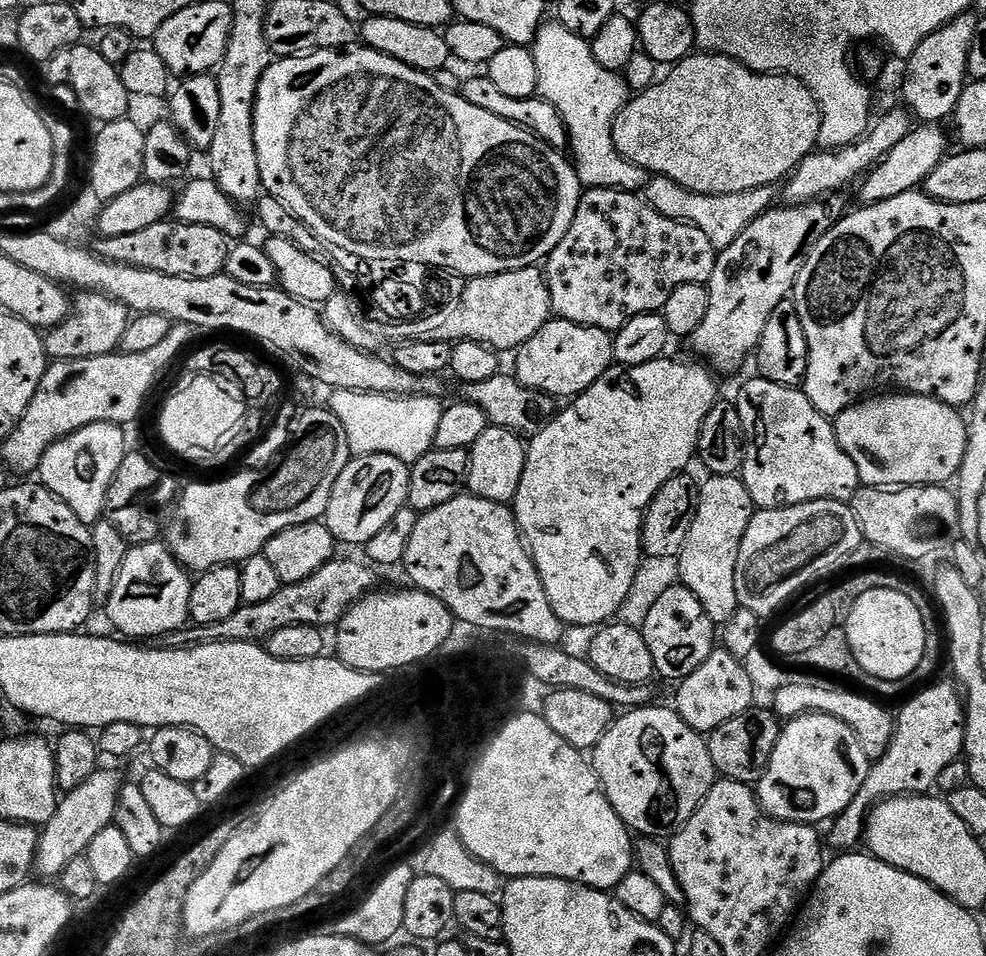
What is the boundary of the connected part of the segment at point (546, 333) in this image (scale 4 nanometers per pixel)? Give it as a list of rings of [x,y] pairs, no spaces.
[[[559,318],[549,319],[548,323],[542,326],[542,330],[538,330],[538,334],[534,334],[534,338],[527,340],[515,353],[514,378],[523,388],[544,392],[553,398],[561,398],[560,396],[575,398],[590,386],[594,386],[594,382],[598,382],[598,378],[602,378],[602,374],[606,374],[606,370],[613,367],[612,341],[613,337],[601,328],[582,326]]]

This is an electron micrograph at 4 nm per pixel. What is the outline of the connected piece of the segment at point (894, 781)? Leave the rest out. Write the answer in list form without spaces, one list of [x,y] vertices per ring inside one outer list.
[[[951,679],[948,680],[922,689],[913,700],[905,702],[900,716],[898,712],[894,720],[892,744],[882,759],[869,767],[866,782],[862,782],[858,794],[846,811],[831,821],[829,828],[832,829],[828,836],[826,832],[827,843],[840,848],[836,850],[856,850],[861,847],[866,836],[868,814],[881,800],[891,800],[893,796],[931,793],[936,788],[938,774],[942,774],[942,769],[964,756],[966,704],[961,689]]]

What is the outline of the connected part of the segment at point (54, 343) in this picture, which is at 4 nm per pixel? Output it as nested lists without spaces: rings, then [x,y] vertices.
[[[80,290],[75,295],[68,317],[44,336],[44,348],[48,352],[49,361],[85,360],[113,355],[124,343],[124,335],[130,323],[128,309],[98,292]]]

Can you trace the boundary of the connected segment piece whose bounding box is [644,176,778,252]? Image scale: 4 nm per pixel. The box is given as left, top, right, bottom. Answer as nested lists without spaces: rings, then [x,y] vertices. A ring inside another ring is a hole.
[[[665,176],[653,177],[644,189],[645,201],[652,208],[658,210],[664,217],[670,217],[671,220],[698,226],[718,252],[730,246],[750,222],[769,210],[775,201],[773,200],[775,196],[777,199],[778,190],[775,185],[744,191],[742,194],[698,195],[678,186],[676,182]]]

